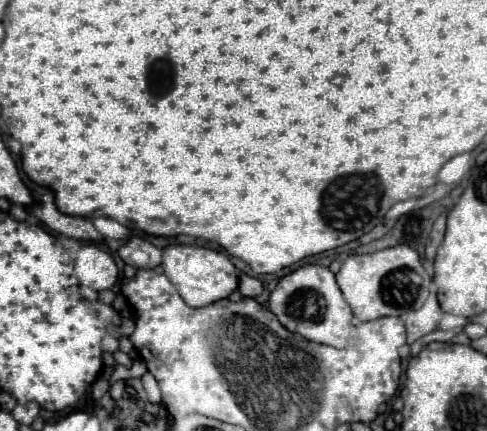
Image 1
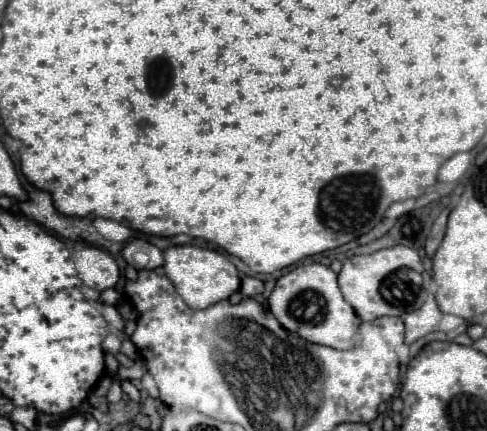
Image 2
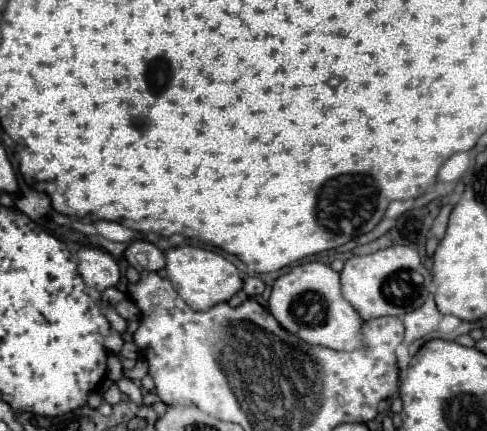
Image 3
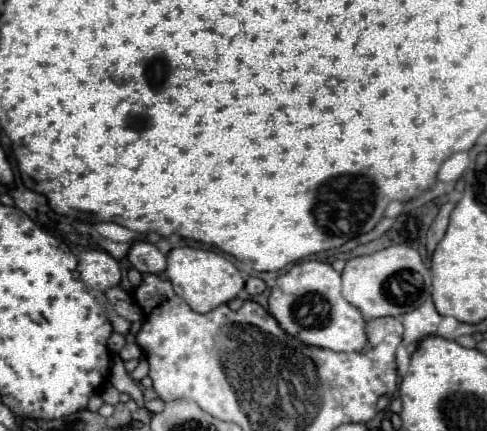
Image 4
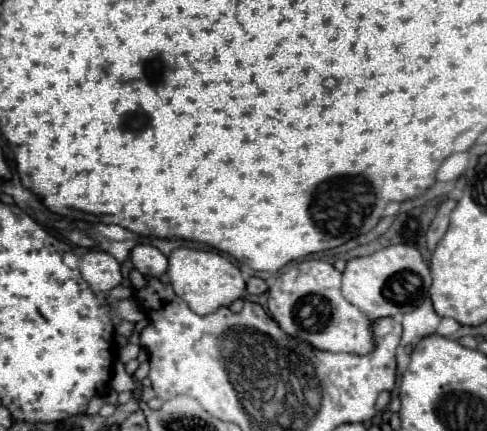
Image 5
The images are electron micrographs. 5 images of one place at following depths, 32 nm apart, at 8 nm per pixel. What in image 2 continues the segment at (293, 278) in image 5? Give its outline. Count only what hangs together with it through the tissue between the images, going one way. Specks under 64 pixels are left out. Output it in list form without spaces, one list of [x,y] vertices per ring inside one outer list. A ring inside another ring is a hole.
[[[302,264],[290,270],[288,274],[280,276],[268,298],[268,306],[276,320],[288,332],[296,332],[310,344],[322,344],[336,350],[354,348],[360,320],[352,306],[340,294],[338,274],[324,264]]]

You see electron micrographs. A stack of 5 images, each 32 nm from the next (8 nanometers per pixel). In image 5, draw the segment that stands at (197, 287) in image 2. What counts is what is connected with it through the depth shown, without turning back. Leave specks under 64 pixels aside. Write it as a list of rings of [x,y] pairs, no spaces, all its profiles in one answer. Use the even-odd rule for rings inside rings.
[[[178,248],[168,258],[168,278],[170,284],[192,312],[204,316],[212,314],[222,306],[230,306],[234,300],[242,298],[246,290],[246,282],[236,264],[232,264],[226,256],[208,250],[192,250],[192,248]]]

